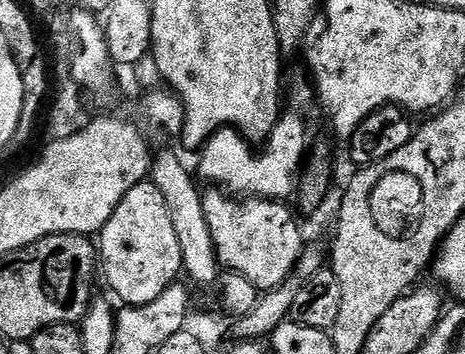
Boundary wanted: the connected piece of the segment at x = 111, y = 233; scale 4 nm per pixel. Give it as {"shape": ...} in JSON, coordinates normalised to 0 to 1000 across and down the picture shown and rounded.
{"shape":[[[323,511],[288,523],[271,556],[245,590],[237,624],[211,655],[211,743],[219,777],[232,785],[241,822],[260,845],[260,859],[277,867],[323,862],[338,839],[348,839],[357,816],[389,785],[396,766],[391,701],[383,692],[383,658],[374,658],[374,624],[366,624],[366,590],[357,590],[357,568],[348,568],[348,545]]]}

